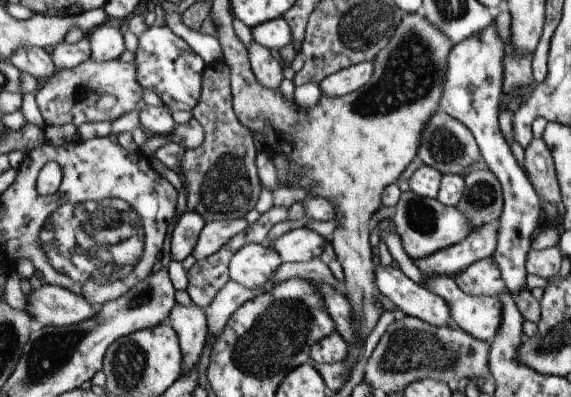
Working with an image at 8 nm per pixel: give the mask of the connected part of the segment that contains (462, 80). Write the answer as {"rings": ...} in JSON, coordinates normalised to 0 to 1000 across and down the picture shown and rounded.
{"rings":[[[863,48],[856,65],[806,106],[793,111],[781,149],[781,181],[769,247],[769,270],[802,300],[827,330],[841,395],[855,428],[870,448],[879,486],[879,529],[872,547],[872,589],[862,637],[877,703],[891,743],[919,720],[919,650],[932,592],[944,569],[947,516],[939,481],[930,471],[918,431],[895,390],[893,370],[872,317],[872,277],[877,254],[879,159],[883,108],[870,83]]]}

